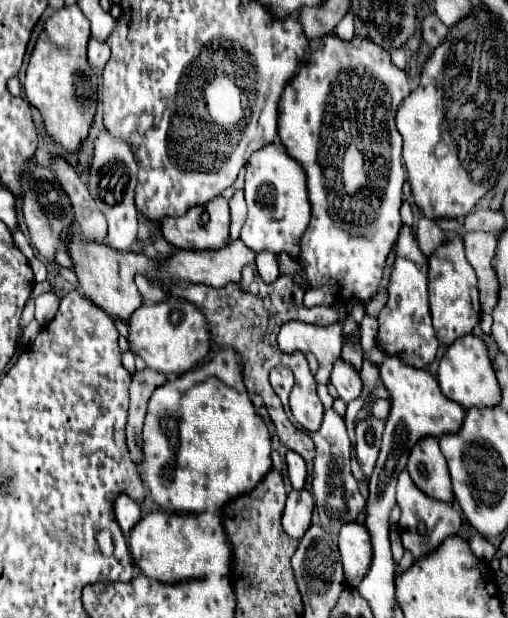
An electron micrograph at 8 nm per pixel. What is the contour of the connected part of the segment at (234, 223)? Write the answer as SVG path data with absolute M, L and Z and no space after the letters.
M238 189L230 199L230 239L240 237L244 221L246 221L246 201L244 201L244 191Z

